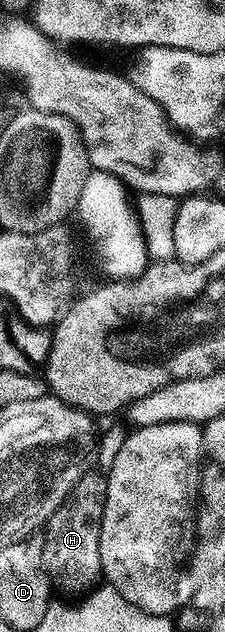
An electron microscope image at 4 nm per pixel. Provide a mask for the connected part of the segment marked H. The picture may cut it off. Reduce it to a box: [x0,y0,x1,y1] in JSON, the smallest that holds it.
[42,472,107,594]

